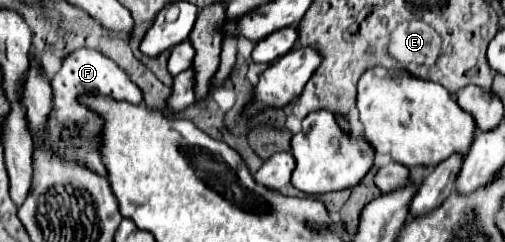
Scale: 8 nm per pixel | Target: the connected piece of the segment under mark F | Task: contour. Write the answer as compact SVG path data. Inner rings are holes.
M81 48L69 54L63 60L63 66L53 76L51 86L55 90L55 110L51 110L51 118L47 118L47 134L35 136L35 144L47 150L57 148L67 158L79 158L79 162L87 162L95 174L103 174L107 178L107 170L103 168L103 158L99 158L99 130L103 130L103 118L79 103L79 96L84 94L107 94L109 98L119 98L125 102L143 102L143 92L127 74L111 62L111 58L101 52Z

